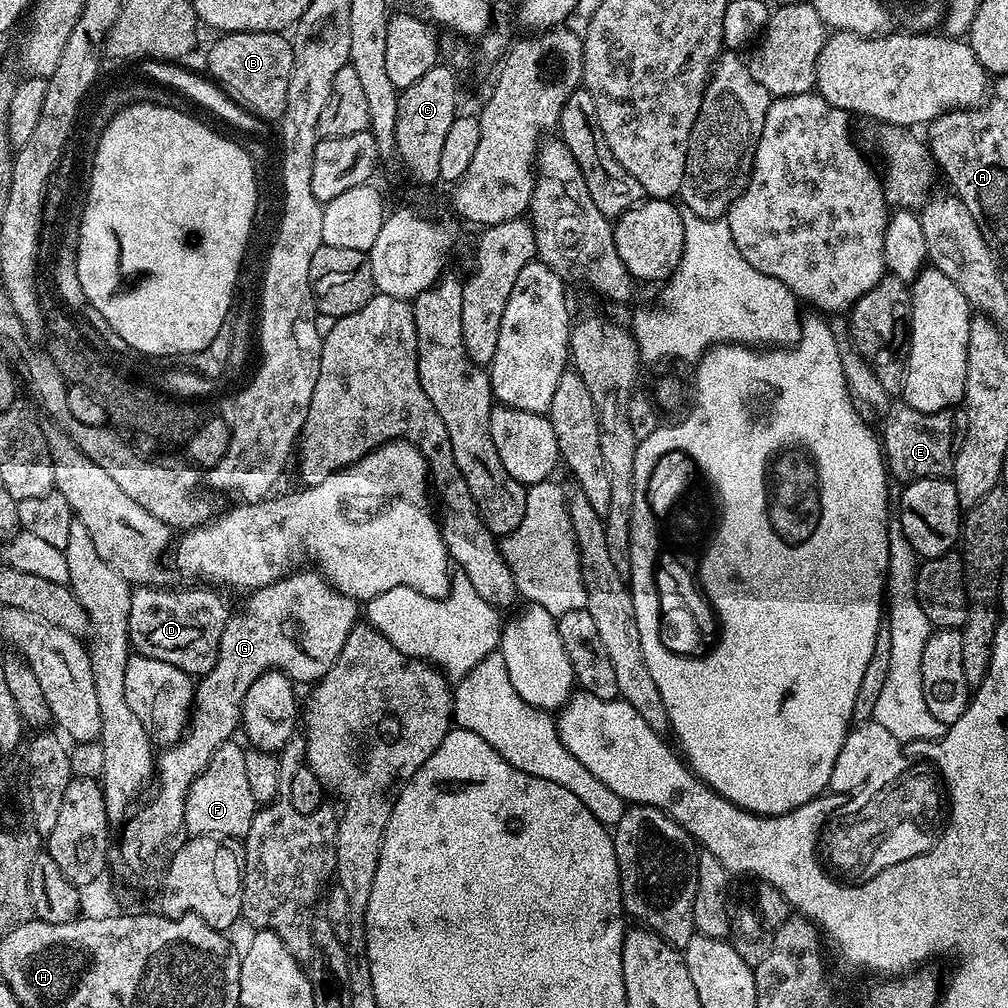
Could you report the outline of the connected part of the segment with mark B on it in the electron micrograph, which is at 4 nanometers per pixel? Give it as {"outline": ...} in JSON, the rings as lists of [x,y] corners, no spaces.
{"outline":[[[225,32],[215,38],[208,52],[207,75],[251,116],[265,122],[278,122],[286,110],[290,70],[294,70],[291,39],[279,32]]]}

